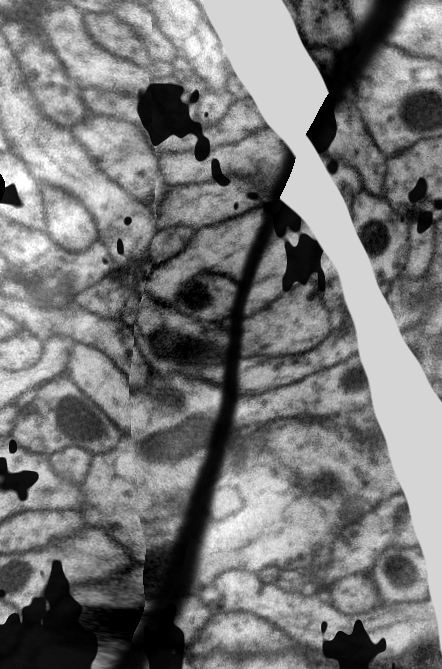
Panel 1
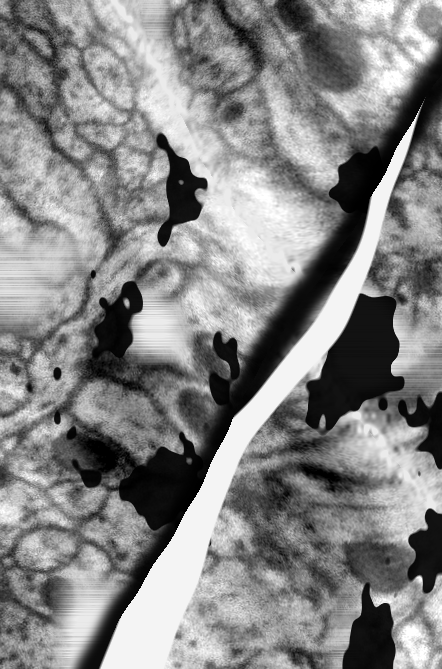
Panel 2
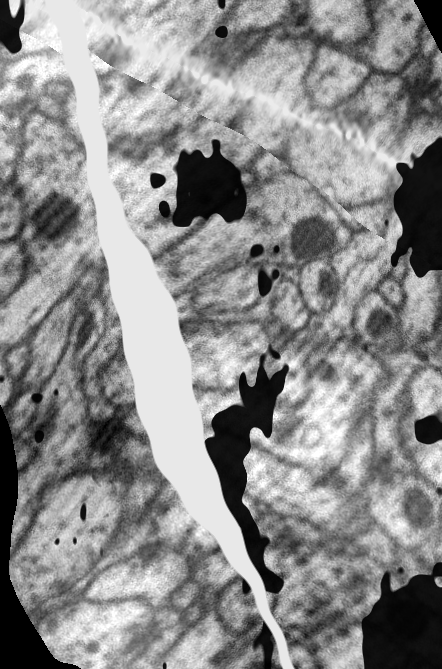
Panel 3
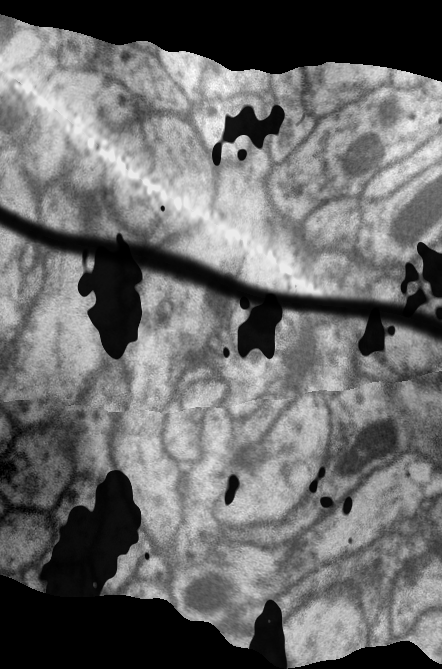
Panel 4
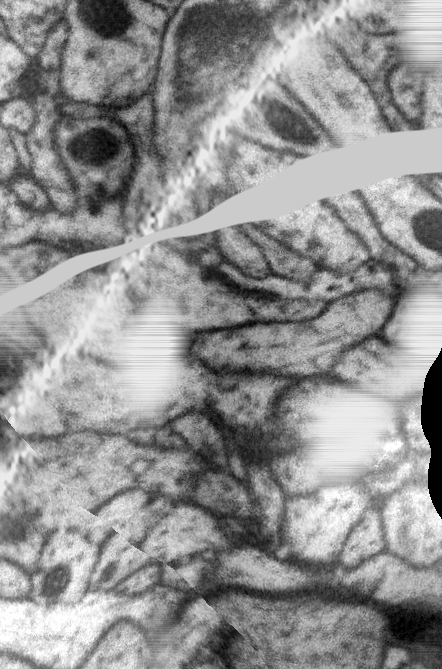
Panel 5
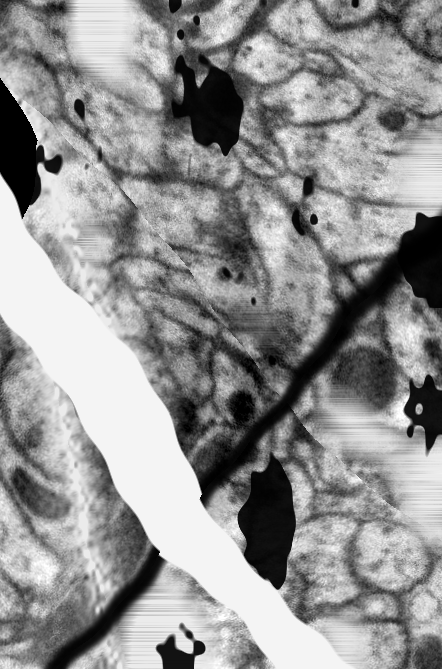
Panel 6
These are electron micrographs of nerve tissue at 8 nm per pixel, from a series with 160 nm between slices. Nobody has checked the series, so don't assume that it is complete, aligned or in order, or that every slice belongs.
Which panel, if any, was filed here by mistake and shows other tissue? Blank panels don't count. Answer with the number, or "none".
none

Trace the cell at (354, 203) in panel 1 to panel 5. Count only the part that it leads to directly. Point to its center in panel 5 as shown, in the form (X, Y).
(305, 224)

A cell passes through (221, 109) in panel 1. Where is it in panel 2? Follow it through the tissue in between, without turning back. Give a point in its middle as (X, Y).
(163, 165)

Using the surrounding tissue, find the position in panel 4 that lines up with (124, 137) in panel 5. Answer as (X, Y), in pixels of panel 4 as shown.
(329, 325)

